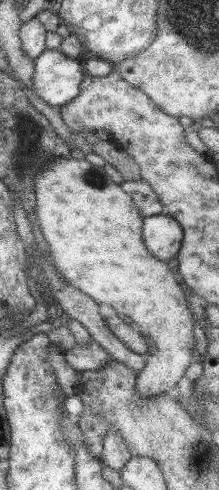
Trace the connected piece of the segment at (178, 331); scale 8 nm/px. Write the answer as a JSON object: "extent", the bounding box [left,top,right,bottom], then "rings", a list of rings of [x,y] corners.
{"extent":[33,158,195,398],"rings":[[[53,158],[36,173],[33,187],[34,213],[60,276],[97,304],[109,305],[117,315],[127,316],[141,335],[156,343],[156,350],[146,356],[145,365],[136,373],[135,390],[139,398],[151,398],[171,390],[184,376],[187,366],[193,363],[195,319],[187,307],[184,287],[179,284],[177,274],[171,273],[165,263],[147,252],[142,241],[143,216],[132,197],[119,184],[113,183],[102,167],[92,165],[85,158]]]}

